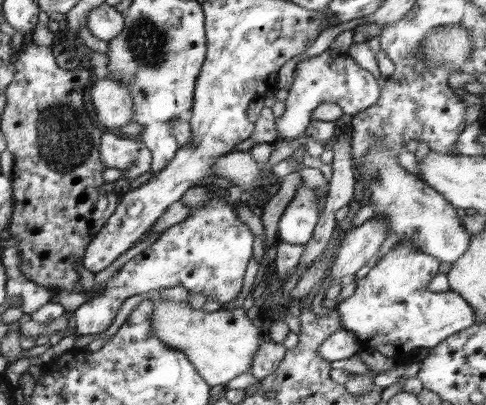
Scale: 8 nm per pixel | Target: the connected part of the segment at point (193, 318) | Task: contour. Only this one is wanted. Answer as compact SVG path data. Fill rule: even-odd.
M155 297L152 323L157 335L172 348L181 350L196 366L209 387L226 385L241 373L251 372L261 346L257 327L246 316L247 306L205 312L189 308L185 302L166 302Z

